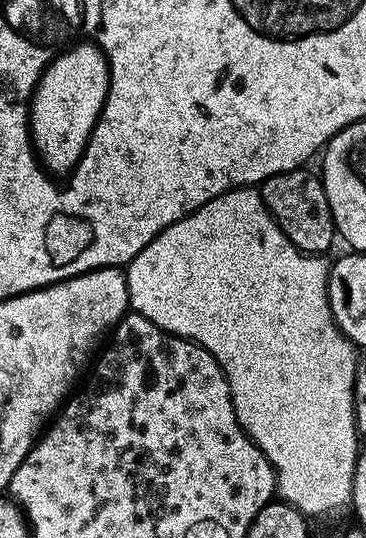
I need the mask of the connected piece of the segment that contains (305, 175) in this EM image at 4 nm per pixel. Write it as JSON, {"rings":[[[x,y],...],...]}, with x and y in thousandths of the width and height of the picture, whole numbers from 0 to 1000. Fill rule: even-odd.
{"rings":[[[814,316],[809,320],[751,323],[710,342],[708,355],[713,359],[713,368],[724,377],[727,390],[746,401],[746,409],[762,420],[762,428],[773,431],[820,468],[888,472],[888,467],[907,457],[910,446],[915,448],[910,400],[899,388],[888,348],[877,344],[874,325],[855,322],[852,327],[850,322],[833,318],[836,316]]]}

